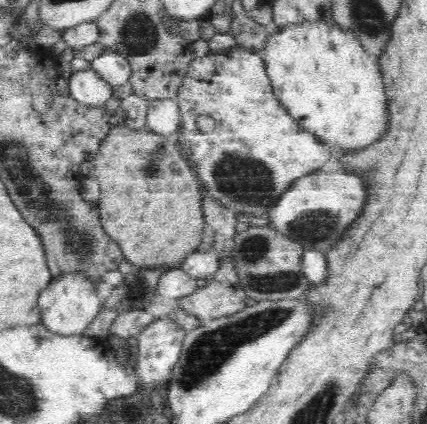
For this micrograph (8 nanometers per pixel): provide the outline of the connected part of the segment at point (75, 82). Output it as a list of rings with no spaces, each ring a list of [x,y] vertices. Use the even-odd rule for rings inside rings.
[[[92,66],[86,70],[73,70],[68,90],[70,97],[88,107],[104,107],[114,92]]]

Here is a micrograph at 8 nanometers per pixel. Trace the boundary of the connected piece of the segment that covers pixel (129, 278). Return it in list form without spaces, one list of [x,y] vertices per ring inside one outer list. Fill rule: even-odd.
[[[138,269],[124,275],[124,282],[115,286],[104,300],[103,307],[126,312],[132,308],[147,308],[147,299],[153,295],[159,276],[168,269]]]

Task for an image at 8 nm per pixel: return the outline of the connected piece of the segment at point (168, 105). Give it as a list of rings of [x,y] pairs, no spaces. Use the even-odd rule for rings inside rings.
[[[158,98],[149,102],[147,129],[164,135],[178,133],[181,120],[178,100]]]

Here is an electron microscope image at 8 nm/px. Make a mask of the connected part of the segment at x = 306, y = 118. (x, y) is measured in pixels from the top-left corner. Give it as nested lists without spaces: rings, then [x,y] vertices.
[[[334,23],[304,24],[282,29],[268,39],[262,57],[276,98],[286,107],[289,115],[304,126],[304,130],[312,132],[324,144],[338,146],[348,153],[369,147],[387,133],[391,112],[378,58],[366,54],[358,40]]]

